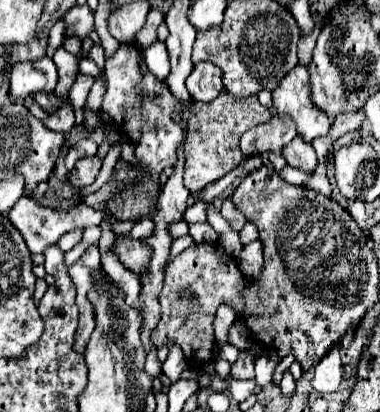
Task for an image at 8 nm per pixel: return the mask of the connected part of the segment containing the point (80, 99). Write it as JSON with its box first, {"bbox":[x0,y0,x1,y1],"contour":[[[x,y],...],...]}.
{"bbox":[68,74,95,126],"contour":[[[79,74],[69,90],[68,98],[74,107],[76,126],[83,123],[83,106],[94,81],[95,79],[92,76]]]}

